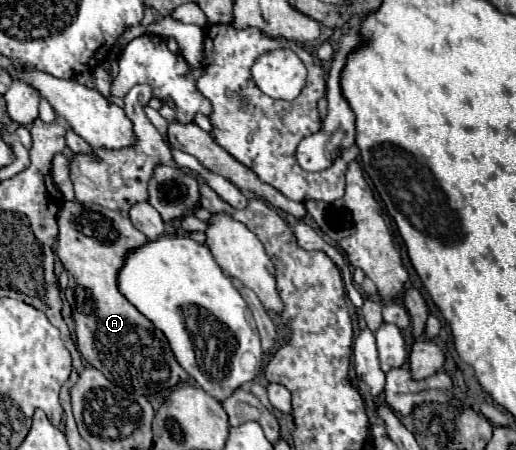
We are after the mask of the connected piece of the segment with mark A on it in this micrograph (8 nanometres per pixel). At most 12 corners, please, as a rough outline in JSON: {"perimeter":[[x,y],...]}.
{"perimeter":[[63,202],[81,356],[151,396],[185,382],[165,336],[117,288],[147,242],[121,212]]}

